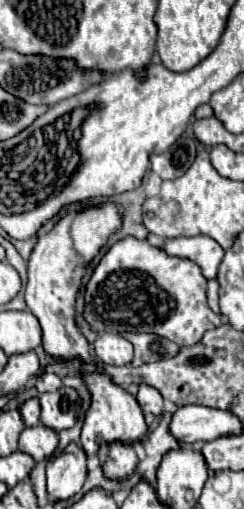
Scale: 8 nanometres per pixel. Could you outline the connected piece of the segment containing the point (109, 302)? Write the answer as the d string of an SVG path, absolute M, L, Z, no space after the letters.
M126 237L114 243L98 263L92 279L86 285L84 315L86 321L92 325L92 329L98 333L106 331L106 323L108 323L110 333L124 333L124 331L154 333L174 341L180 347L200 341L208 329L222 325L222 317L208 307L206 277L202 275L202 269L190 259L168 255L162 247L154 247L148 241L140 241L136 237Z

